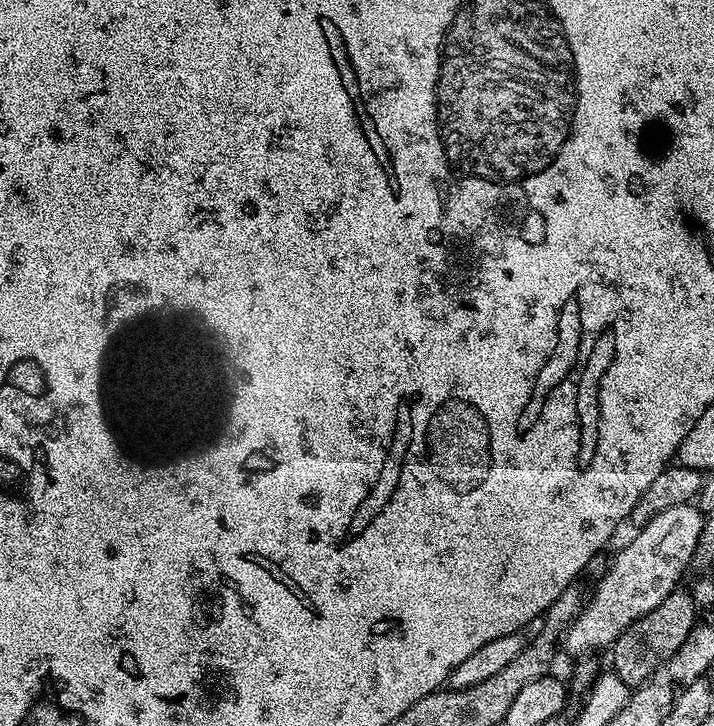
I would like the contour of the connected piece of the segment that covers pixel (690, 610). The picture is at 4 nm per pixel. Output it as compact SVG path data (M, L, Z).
M683 590L672 592L662 602L658 602L658 606L650 610L650 614L638 618L638 622L634 622L615 640L610 649L611 671L629 689L635 690L639 684L645 684L650 674L654 674L658 666L665 664L680 649L697 623L696 604L692 601L691 594Z

